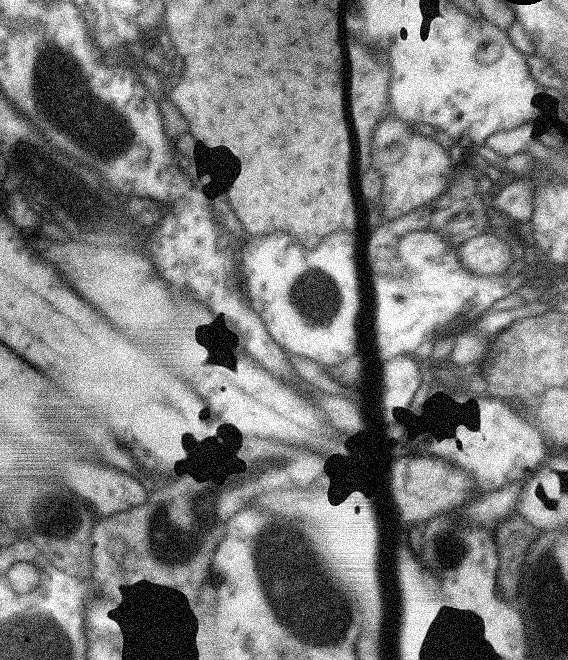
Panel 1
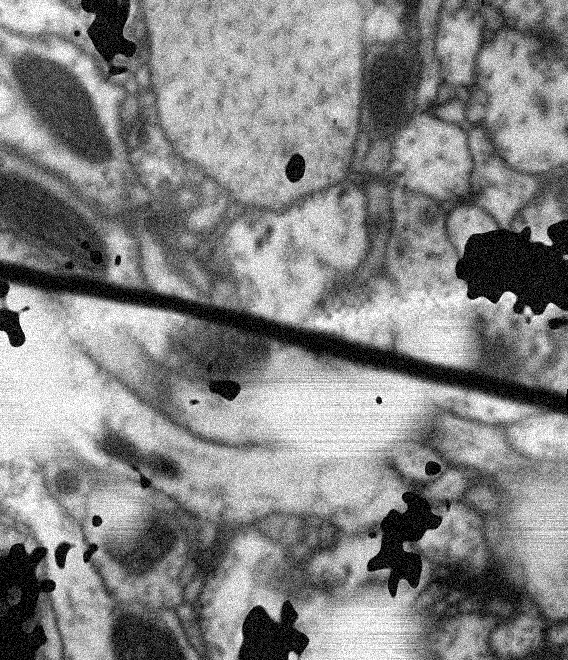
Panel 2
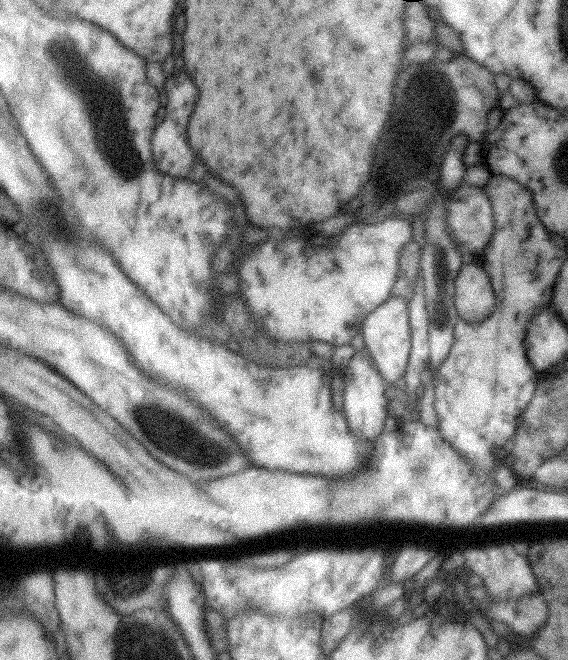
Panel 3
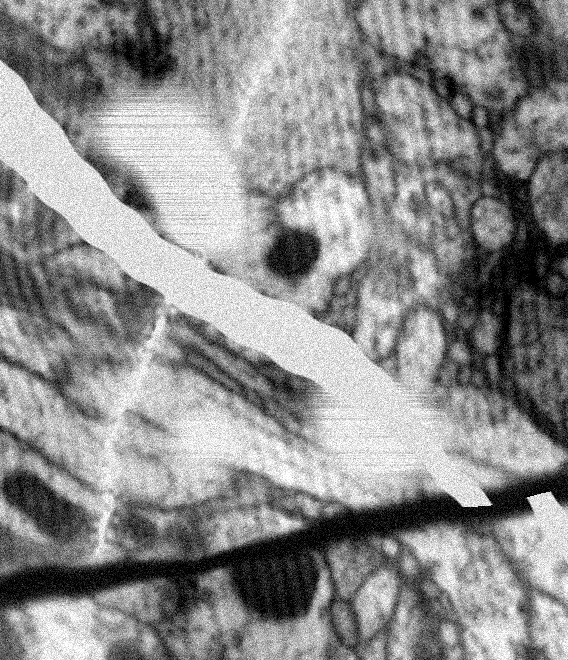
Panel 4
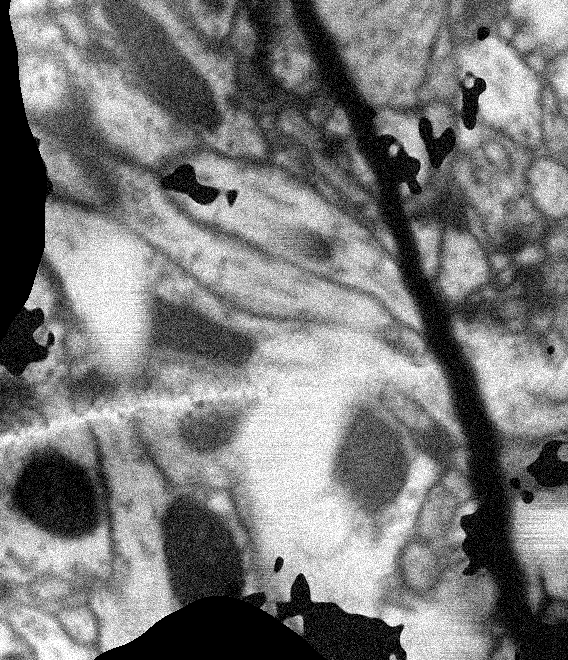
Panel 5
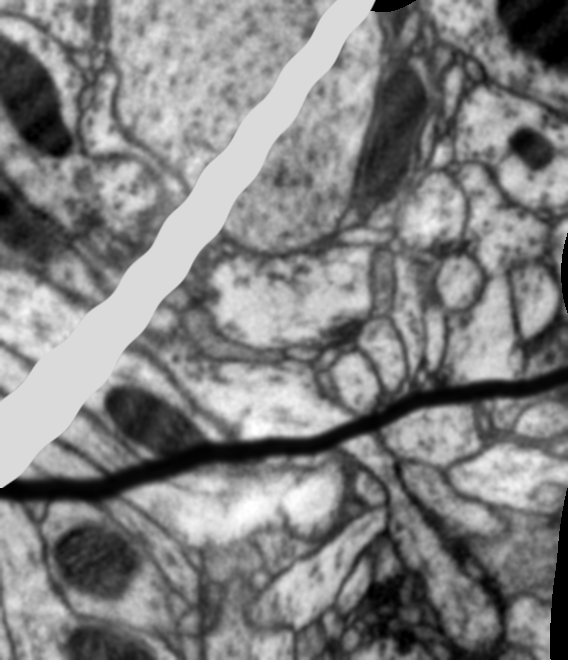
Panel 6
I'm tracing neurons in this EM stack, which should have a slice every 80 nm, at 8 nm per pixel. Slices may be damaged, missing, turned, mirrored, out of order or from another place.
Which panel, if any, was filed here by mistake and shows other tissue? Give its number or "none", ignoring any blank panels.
none

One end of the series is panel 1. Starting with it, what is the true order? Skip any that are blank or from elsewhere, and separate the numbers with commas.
1, 4, 5, 2, 6, 3

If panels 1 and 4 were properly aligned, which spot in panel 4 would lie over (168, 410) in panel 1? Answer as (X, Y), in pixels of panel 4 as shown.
(147, 452)

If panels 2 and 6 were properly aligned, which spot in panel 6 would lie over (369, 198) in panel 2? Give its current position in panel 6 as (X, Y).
(366, 259)

